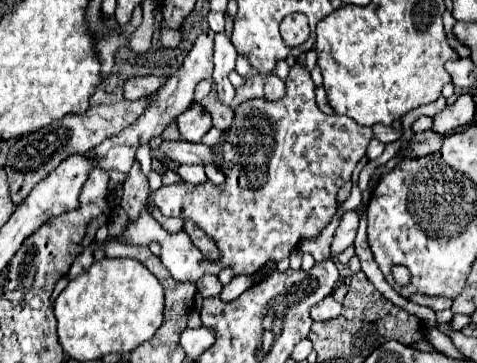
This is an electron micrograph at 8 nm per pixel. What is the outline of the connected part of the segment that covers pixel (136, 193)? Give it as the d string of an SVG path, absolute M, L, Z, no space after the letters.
M135 162L133 168L129 170L127 180L123 182L123 196L121 196L121 206L130 219L139 217L143 206L147 204L147 194L149 194L147 176L143 176L141 164Z

